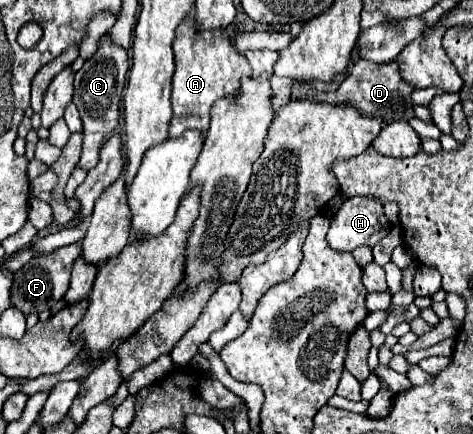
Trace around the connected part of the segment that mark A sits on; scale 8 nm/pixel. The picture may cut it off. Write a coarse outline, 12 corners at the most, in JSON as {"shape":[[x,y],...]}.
{"shape":[[224,30],[176,32],[168,138],[208,128],[250,64]]}

